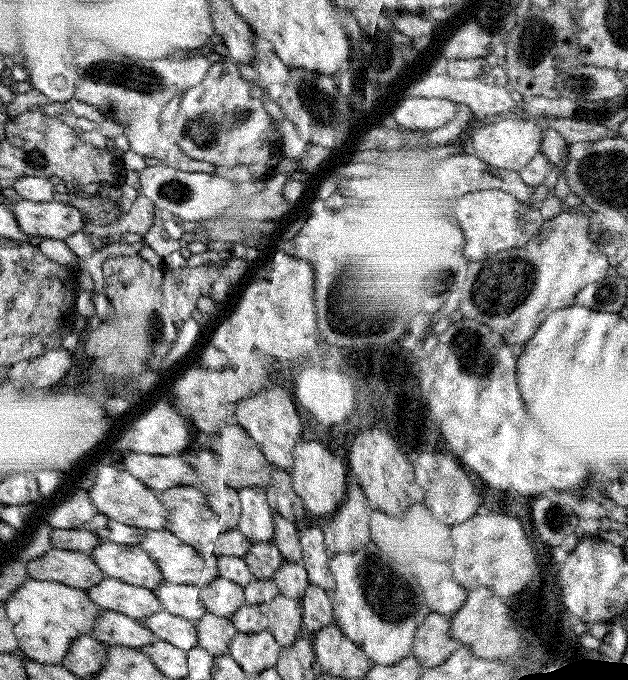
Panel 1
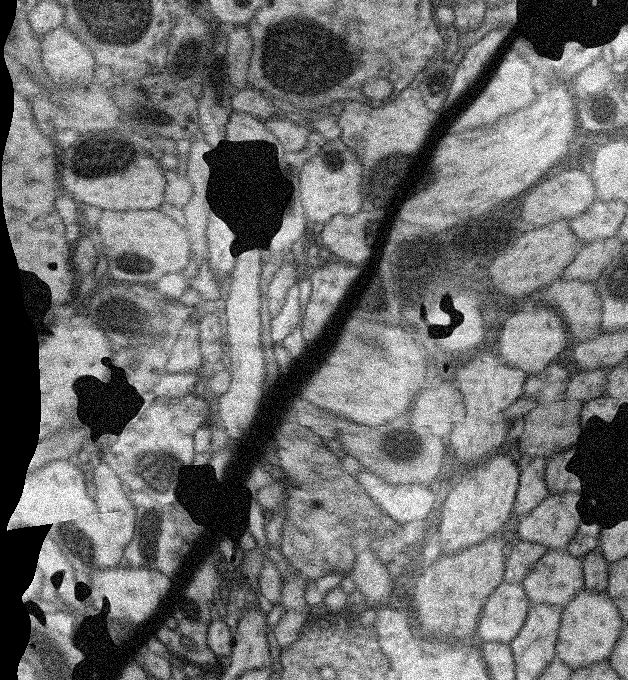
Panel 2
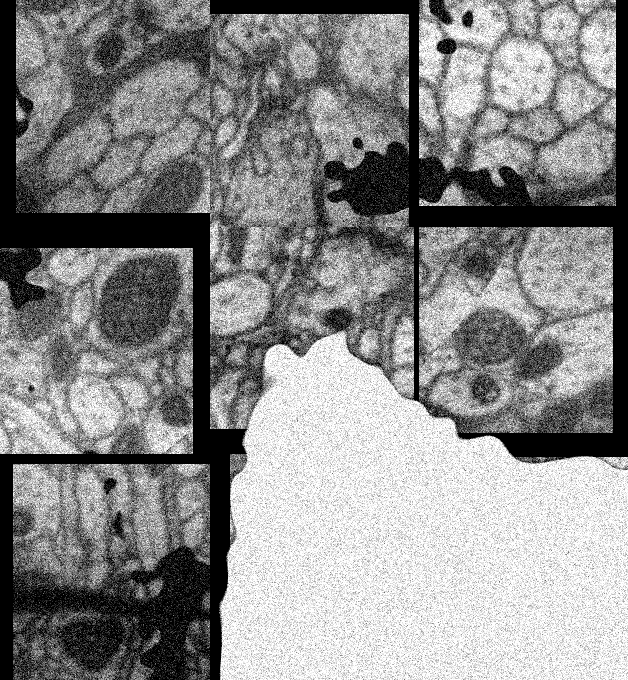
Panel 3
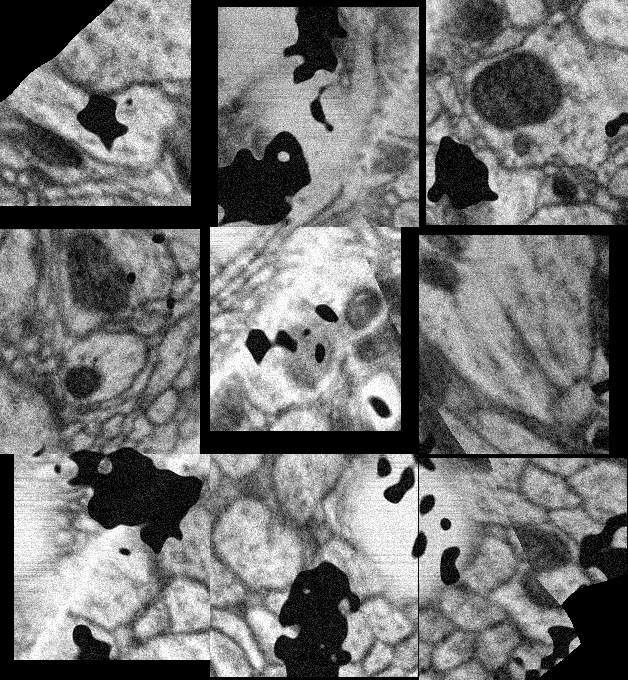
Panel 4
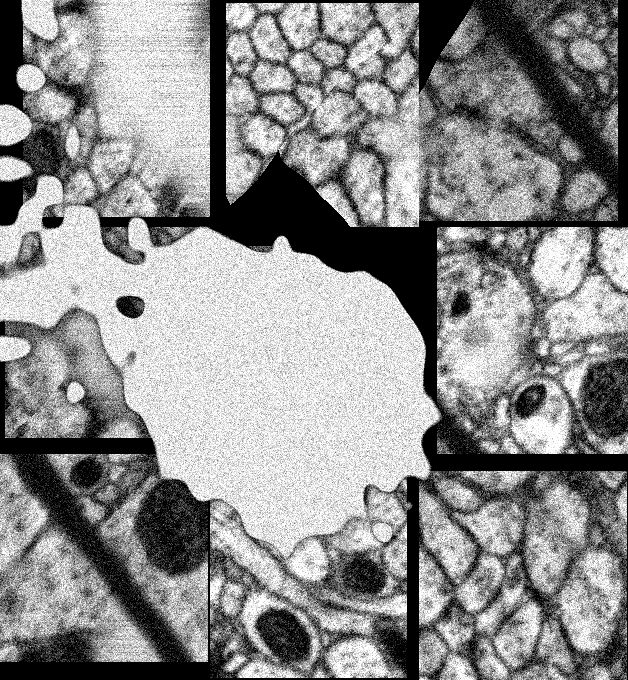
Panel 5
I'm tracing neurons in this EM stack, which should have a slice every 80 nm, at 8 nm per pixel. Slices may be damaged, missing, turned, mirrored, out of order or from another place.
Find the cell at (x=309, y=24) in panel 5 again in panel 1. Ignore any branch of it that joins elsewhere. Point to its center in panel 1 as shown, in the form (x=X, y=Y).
(x=182, y=566)

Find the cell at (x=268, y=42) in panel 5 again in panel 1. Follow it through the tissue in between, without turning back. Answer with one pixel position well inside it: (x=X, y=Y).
(x=185, y=602)

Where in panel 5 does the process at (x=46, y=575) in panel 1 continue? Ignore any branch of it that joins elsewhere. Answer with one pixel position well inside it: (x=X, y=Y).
(x=426, y=653)

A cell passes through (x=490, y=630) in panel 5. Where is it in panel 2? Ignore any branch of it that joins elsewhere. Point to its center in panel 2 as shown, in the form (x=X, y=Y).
(x=524, y=557)

